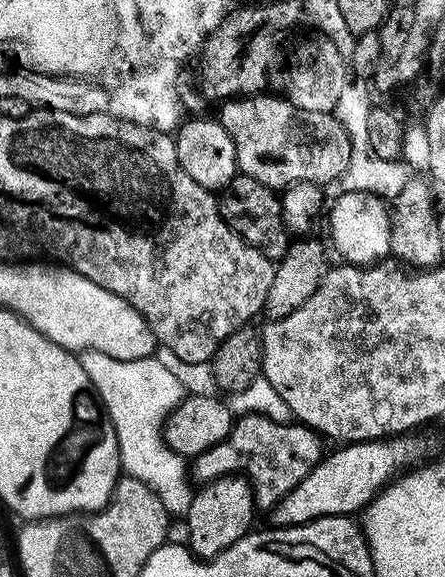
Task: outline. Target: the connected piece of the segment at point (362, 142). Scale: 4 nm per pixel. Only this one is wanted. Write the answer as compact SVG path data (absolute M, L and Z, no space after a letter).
M351 77L348 84L342 89L342 94L333 110L333 114L345 128L351 140L350 158L340 184L347 192L366 192L392 202L409 182L412 171L404 162L405 159L399 158L394 161L379 159L374 155L370 142L366 140L367 117L374 105L370 92L372 93L372 88L367 79Z

